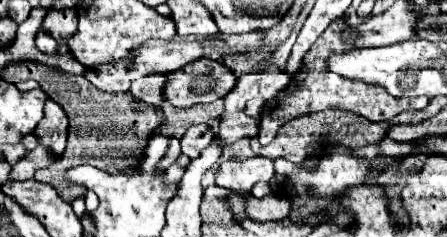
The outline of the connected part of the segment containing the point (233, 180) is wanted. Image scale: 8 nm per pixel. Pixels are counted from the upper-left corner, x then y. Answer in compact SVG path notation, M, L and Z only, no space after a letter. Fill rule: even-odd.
M232 157L216 171L216 183L232 191L250 191L258 181L270 181L274 175L274 163L268 157Z

